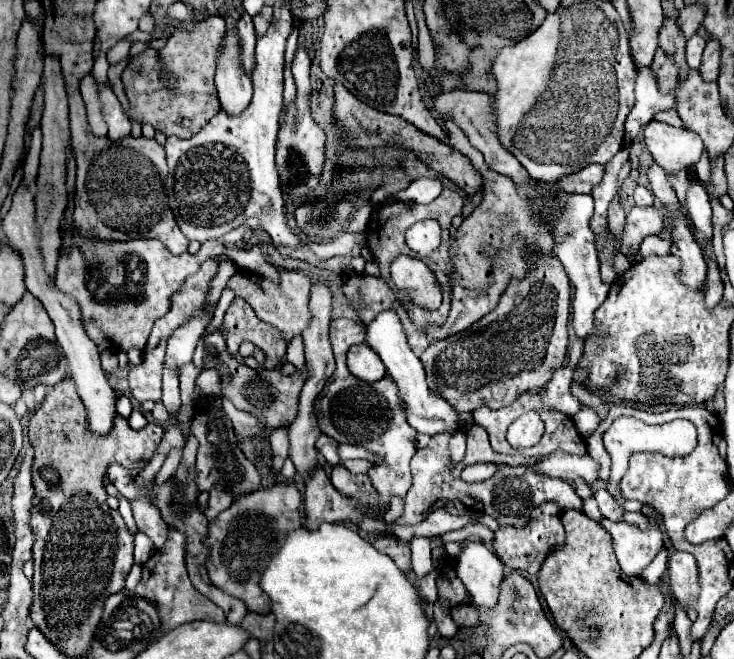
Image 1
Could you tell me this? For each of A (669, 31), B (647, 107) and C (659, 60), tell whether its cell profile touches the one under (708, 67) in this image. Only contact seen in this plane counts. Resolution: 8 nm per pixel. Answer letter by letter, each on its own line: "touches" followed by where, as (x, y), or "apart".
A: apart
B: apart
C: apart

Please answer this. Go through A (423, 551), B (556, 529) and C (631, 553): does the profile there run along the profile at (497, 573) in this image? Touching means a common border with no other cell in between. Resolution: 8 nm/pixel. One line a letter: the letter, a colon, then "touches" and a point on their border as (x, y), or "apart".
A: apart
B: touches (499, 559)
C: apart

